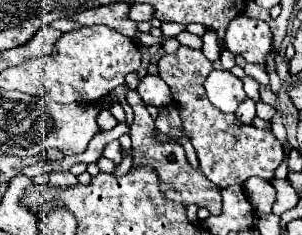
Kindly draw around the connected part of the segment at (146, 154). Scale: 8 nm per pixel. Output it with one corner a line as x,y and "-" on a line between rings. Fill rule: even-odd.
123,84
125,92
127,92
127,104
133,108
133,124
129,128
129,136
131,136
131,154
133,154
133,166
151,166
157,176
159,176
159,184
161,184
161,192
171,198
173,202
179,202
183,206
195,204
195,206
205,206
211,214
219,214
221,212
221,194
219,194
219,186
211,184
211,180
207,180
207,176
203,176
203,172
193,170
187,164
185,158
185,166
183,166
183,148
175,142
159,142
157,134
155,134
155,122
147,112
147,104
143,104
141,96
137,94
137,90
131,90
127,84

